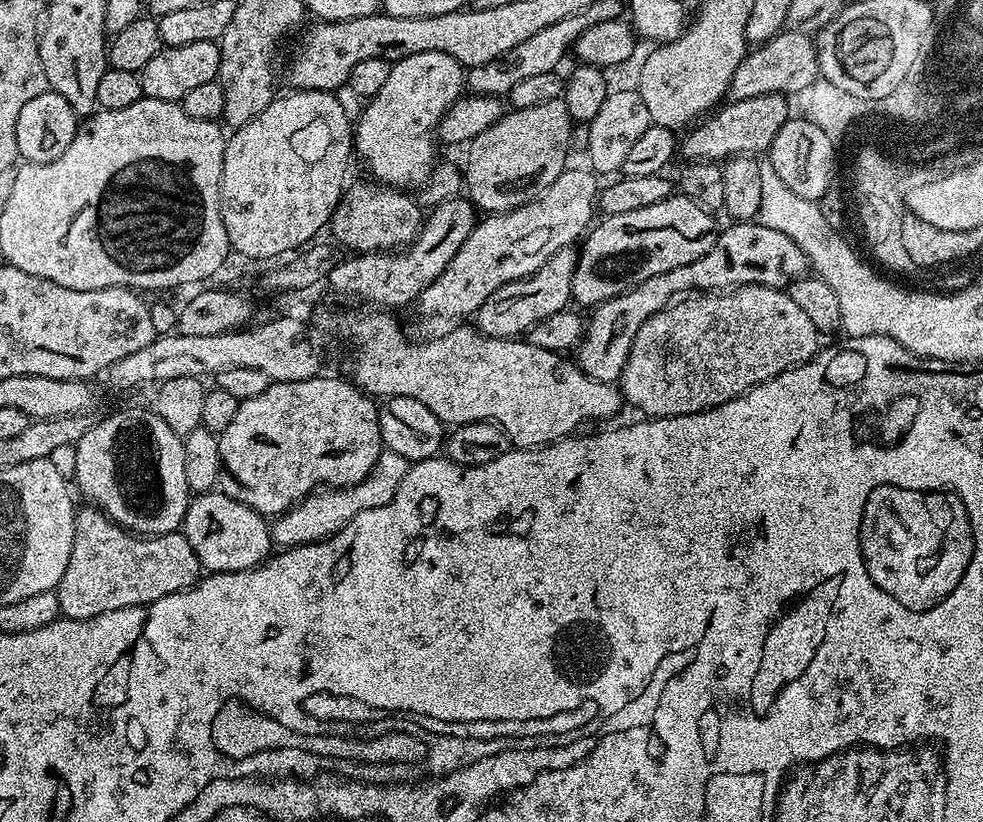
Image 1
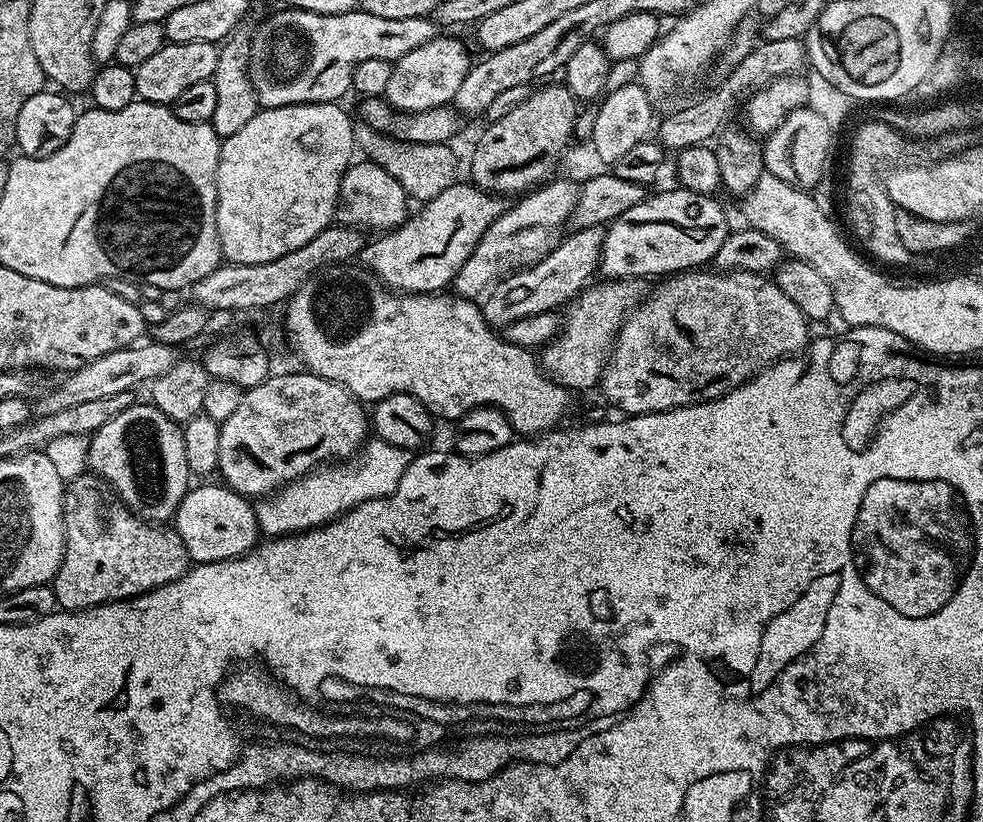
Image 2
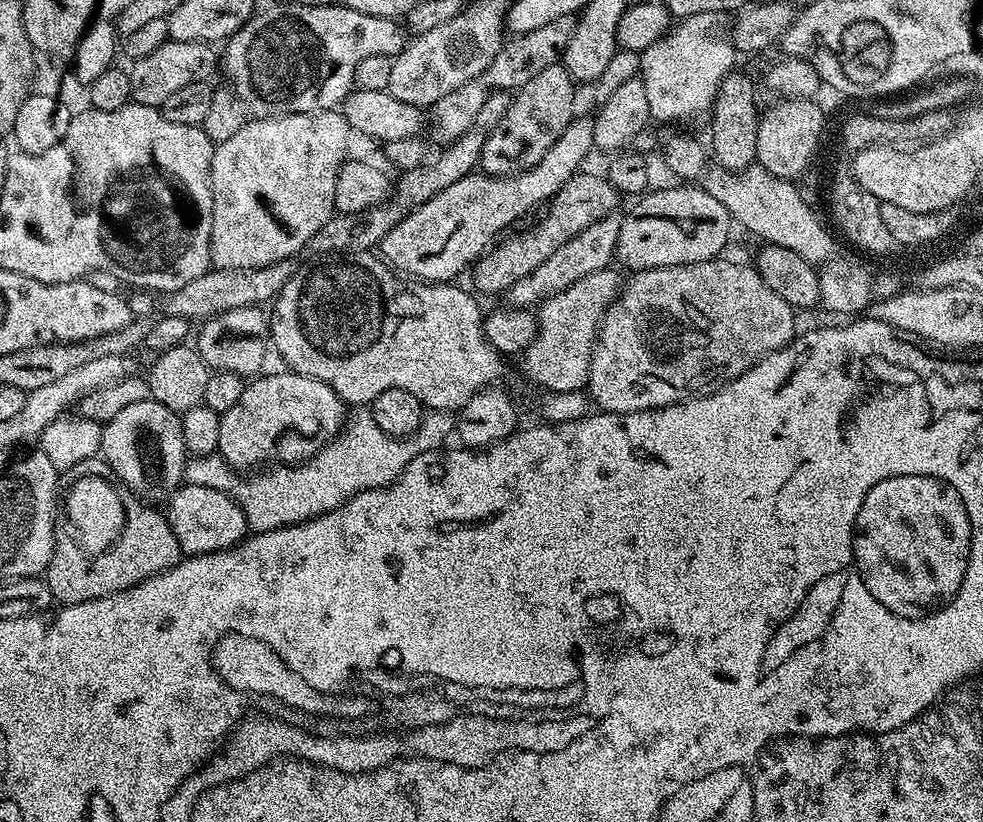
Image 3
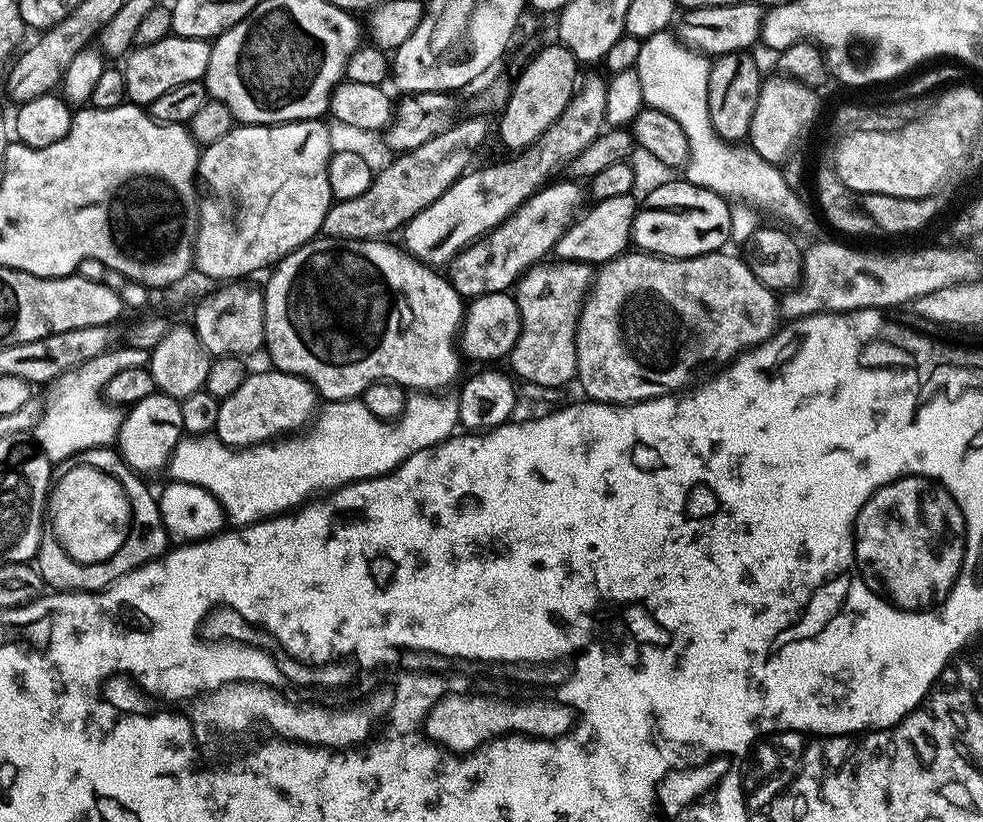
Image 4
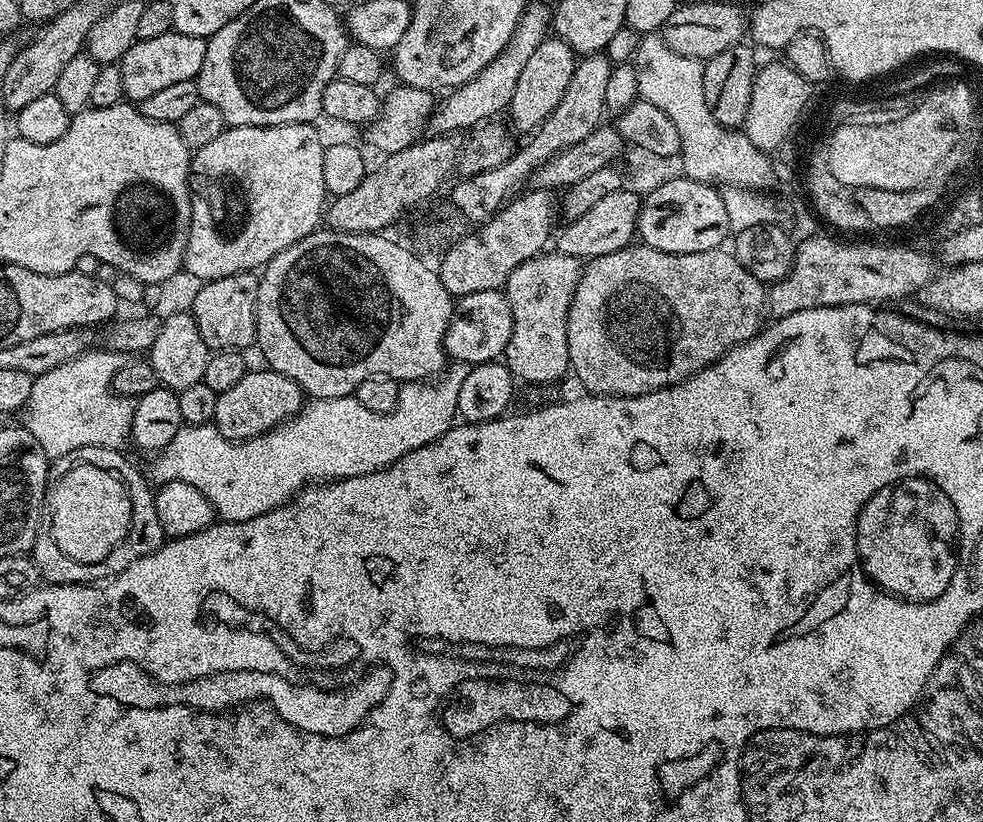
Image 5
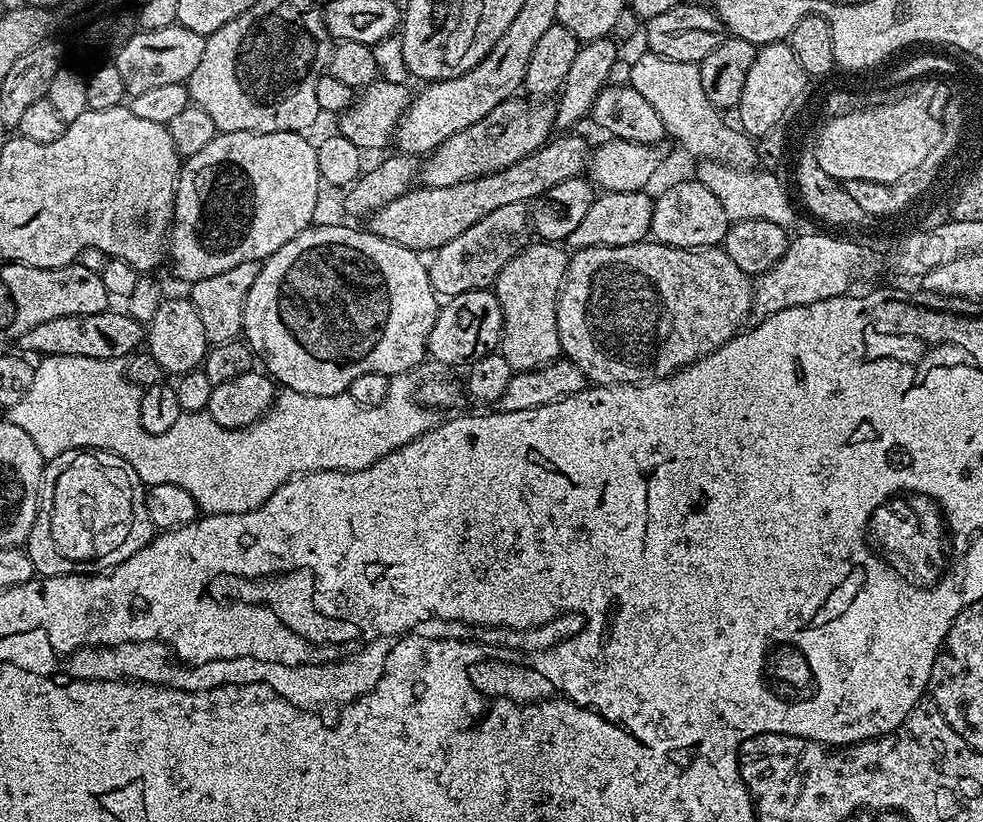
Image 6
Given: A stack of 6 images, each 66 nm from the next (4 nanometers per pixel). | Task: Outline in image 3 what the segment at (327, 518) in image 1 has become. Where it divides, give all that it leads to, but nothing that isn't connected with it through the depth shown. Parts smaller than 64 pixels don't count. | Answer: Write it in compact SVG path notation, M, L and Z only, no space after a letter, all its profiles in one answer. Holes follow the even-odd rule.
M360 410L357 412L360 412L357 416L349 415L345 419L344 427L329 444L322 446L308 460L301 460L299 464L268 466L263 470L253 471L251 474L238 474L237 469L232 468L218 454L192 456L186 464L187 483L210 486L219 492L229 493L234 498L234 502L238 502L238 506L244 511L246 522L253 533L269 532L291 524L301 524L307 520L313 520L316 516L321 516L342 506L350 497L357 496L359 492L385 488L388 484L393 484L406 470L406 466L410 466L410 462L415 456L439 449L445 443L443 440L447 436L451 437L454 432L453 417L444 410L425 411L416 425L416 431L406 437L391 436L386 434L386 430L378 430L378 422L374 422L371 411Z

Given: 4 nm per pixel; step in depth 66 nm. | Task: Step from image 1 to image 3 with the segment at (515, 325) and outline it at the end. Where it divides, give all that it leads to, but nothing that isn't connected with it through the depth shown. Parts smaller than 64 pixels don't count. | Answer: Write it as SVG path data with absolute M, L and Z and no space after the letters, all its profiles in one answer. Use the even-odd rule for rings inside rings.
M611 214L594 222L592 226L586 226L582 234L574 234L574 238L566 242L566 246L558 246L558 250L554 250L554 254L550 254L550 258L546 258L546 262L542 262L536 270L510 285L506 291L507 303L513 308L532 308L539 305L545 296L561 292L578 278L586 278L586 274L594 274L609 267L616 254L620 221L619 215Z

